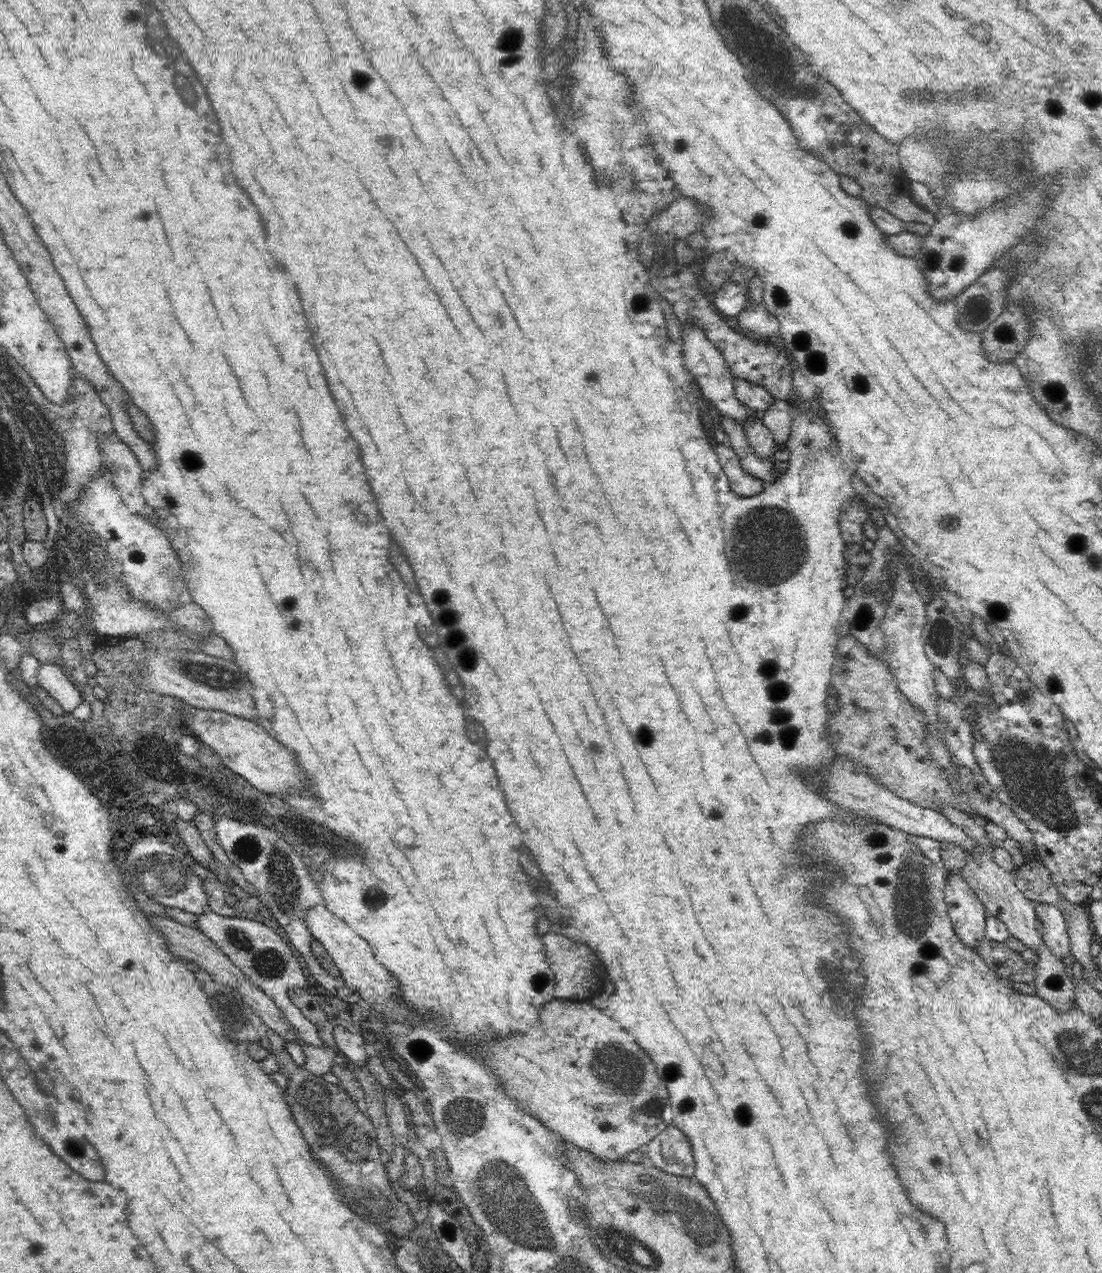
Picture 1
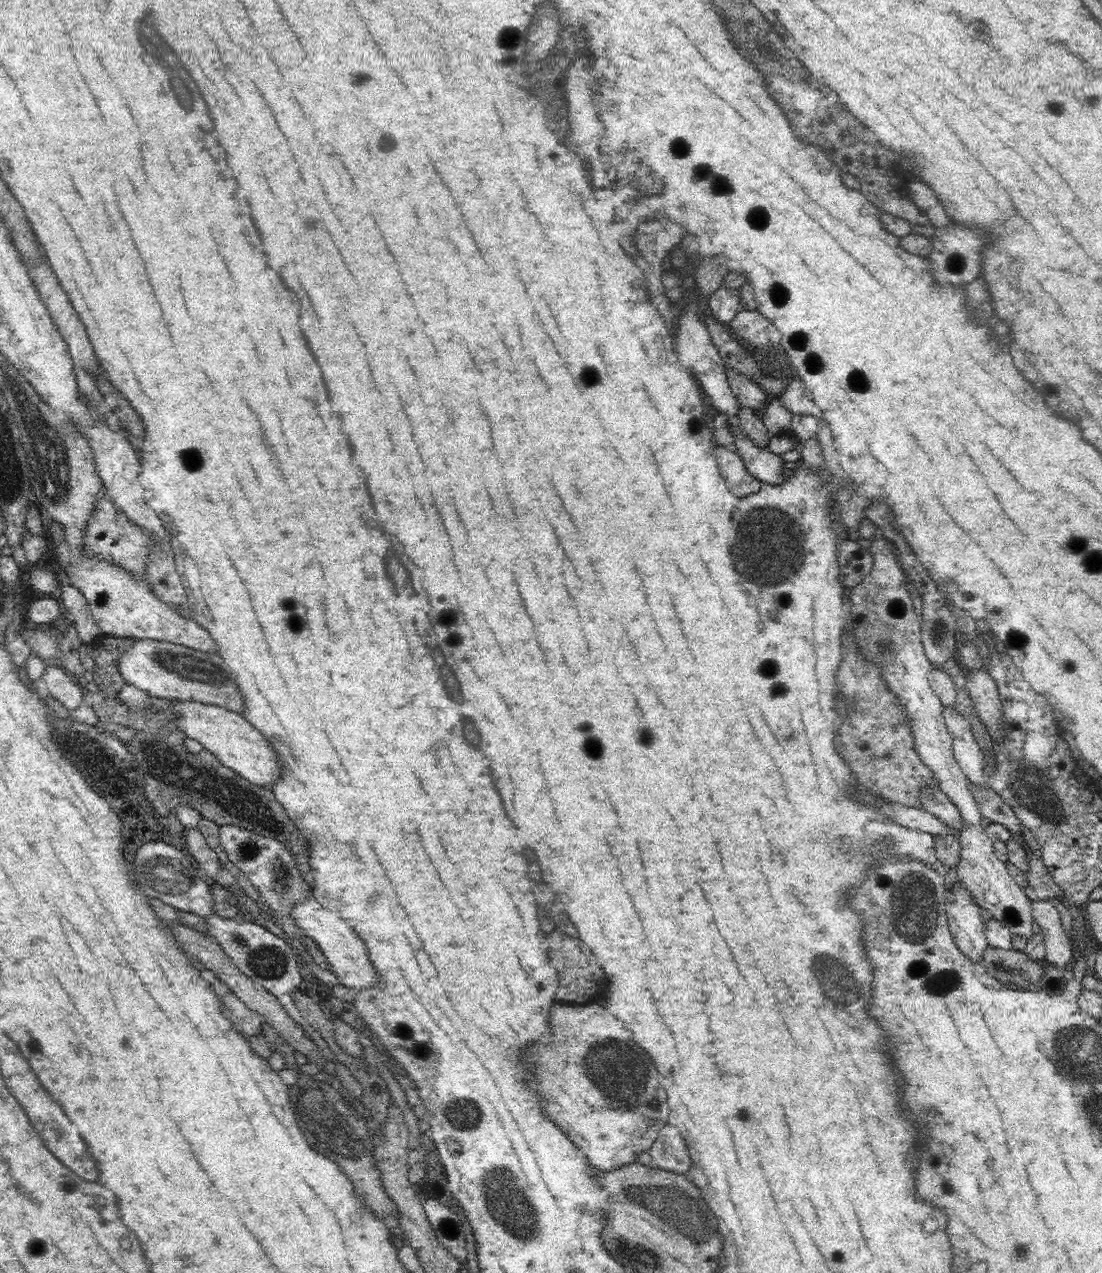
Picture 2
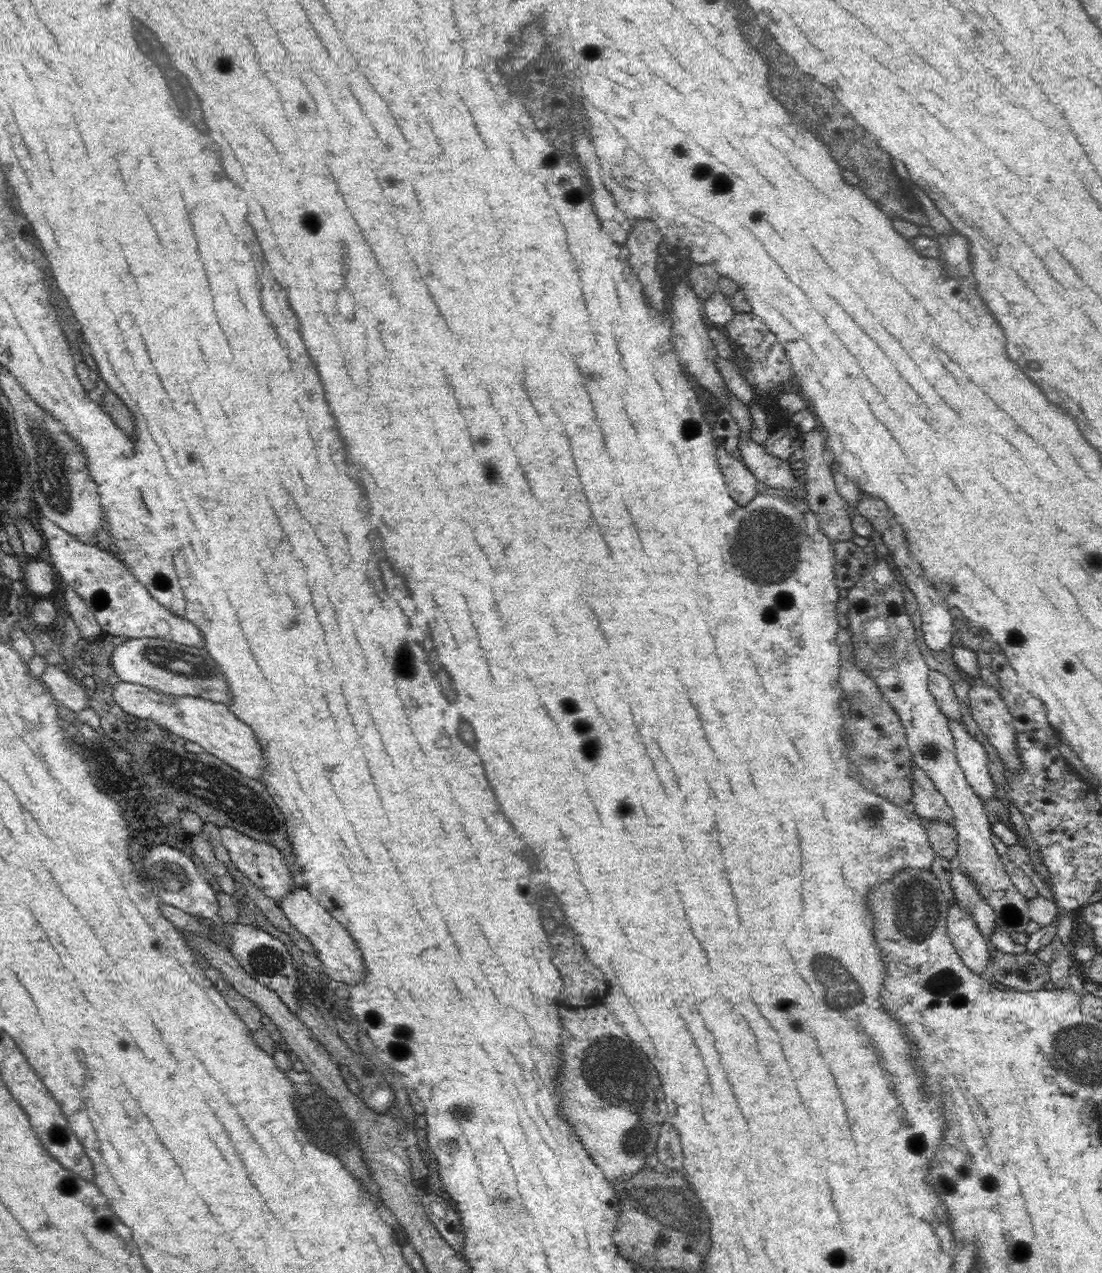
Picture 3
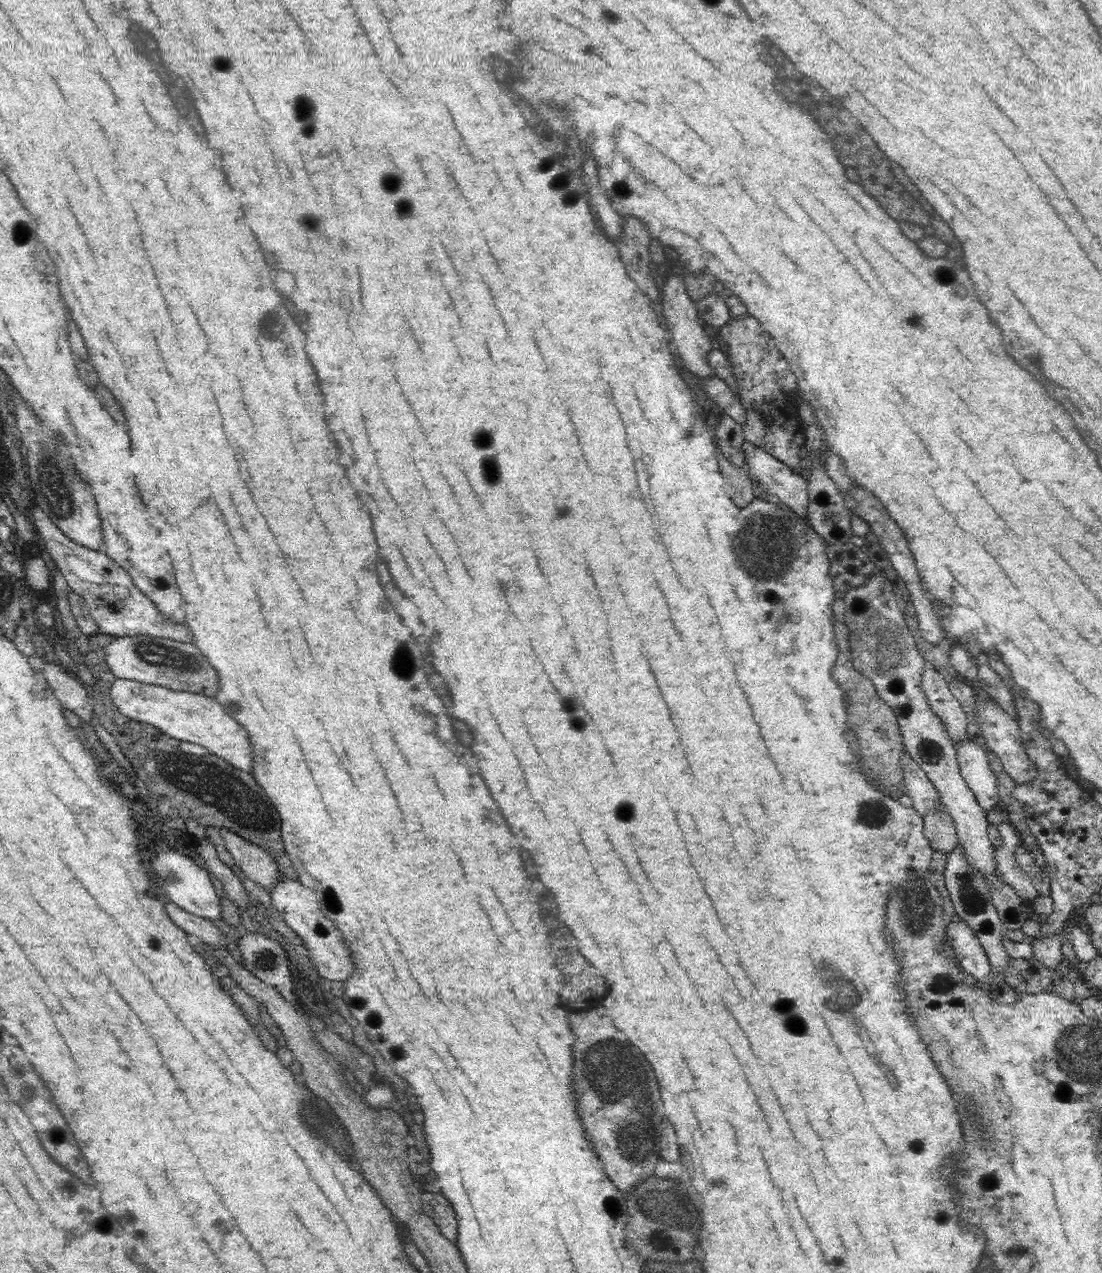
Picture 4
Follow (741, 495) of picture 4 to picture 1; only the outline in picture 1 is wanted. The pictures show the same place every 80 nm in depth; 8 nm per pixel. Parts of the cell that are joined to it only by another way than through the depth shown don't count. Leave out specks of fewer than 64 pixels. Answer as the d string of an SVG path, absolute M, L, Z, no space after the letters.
M720 444L714 450L718 454L718 460L729 480L729 485L736 494L751 497L765 489L762 480L744 472L739 457L731 446Z

